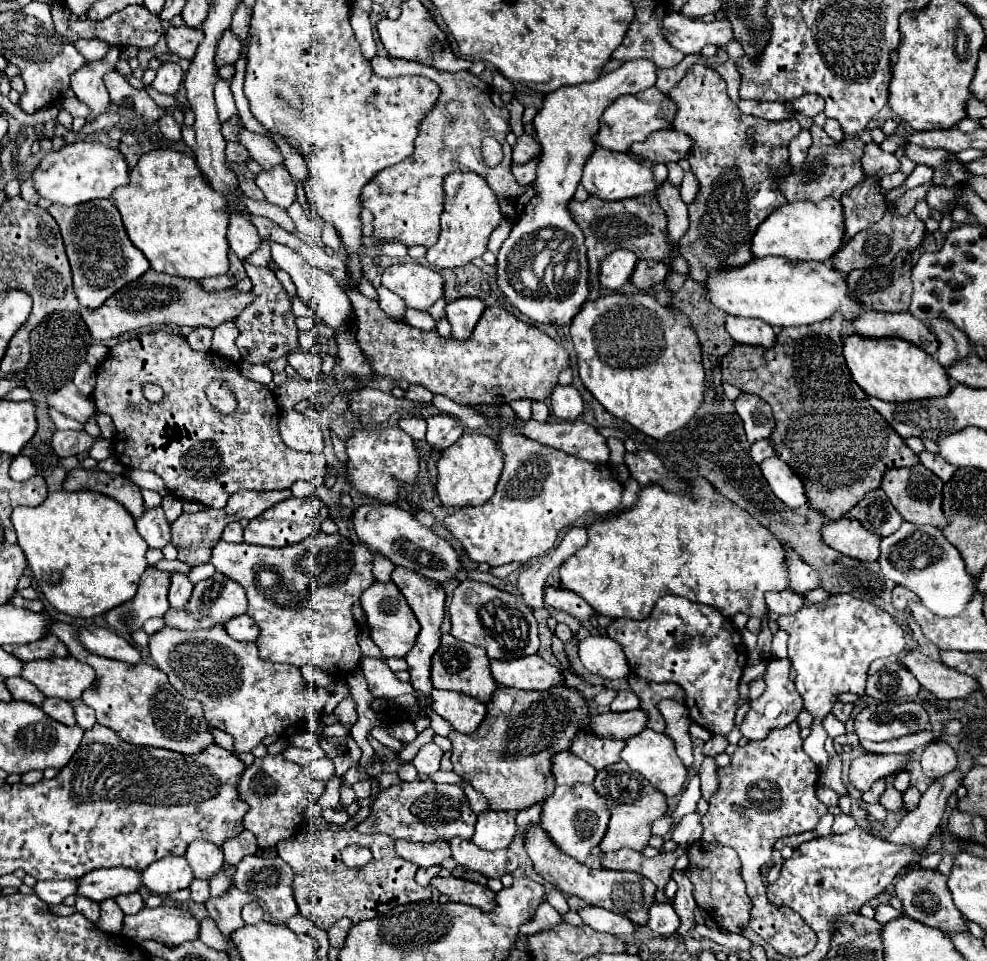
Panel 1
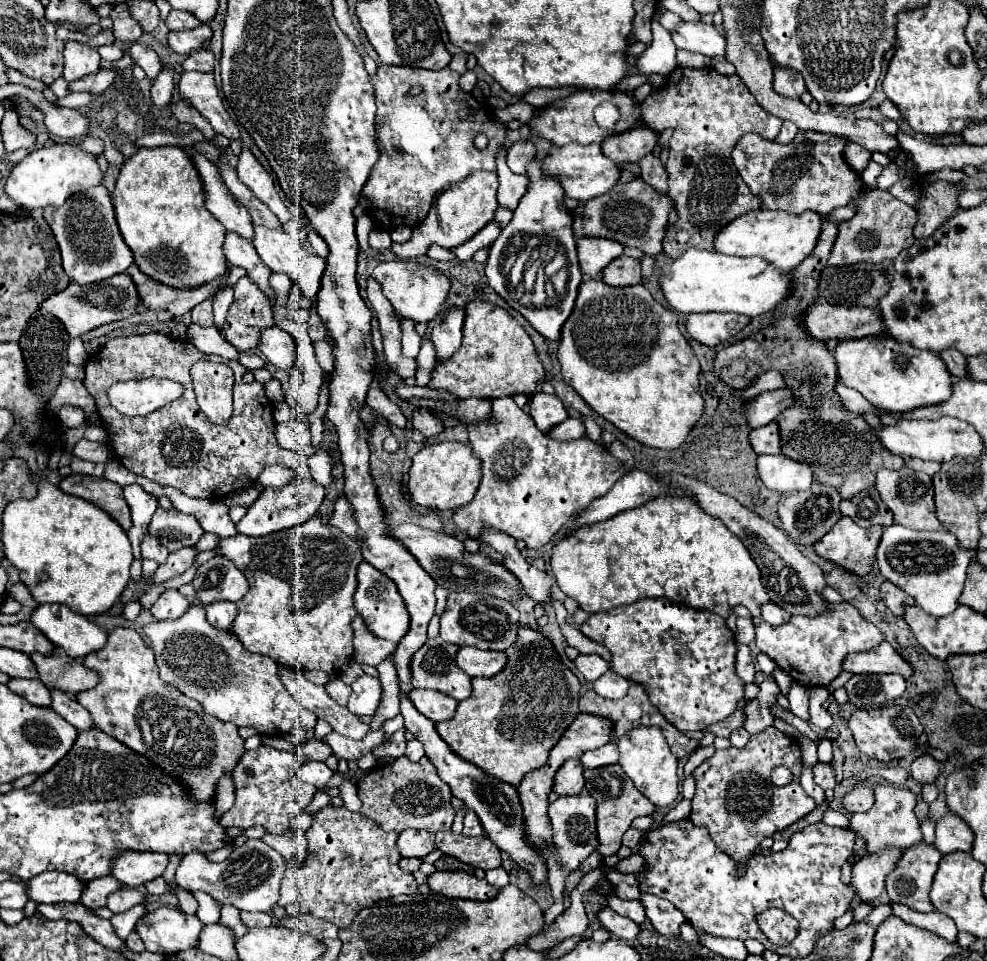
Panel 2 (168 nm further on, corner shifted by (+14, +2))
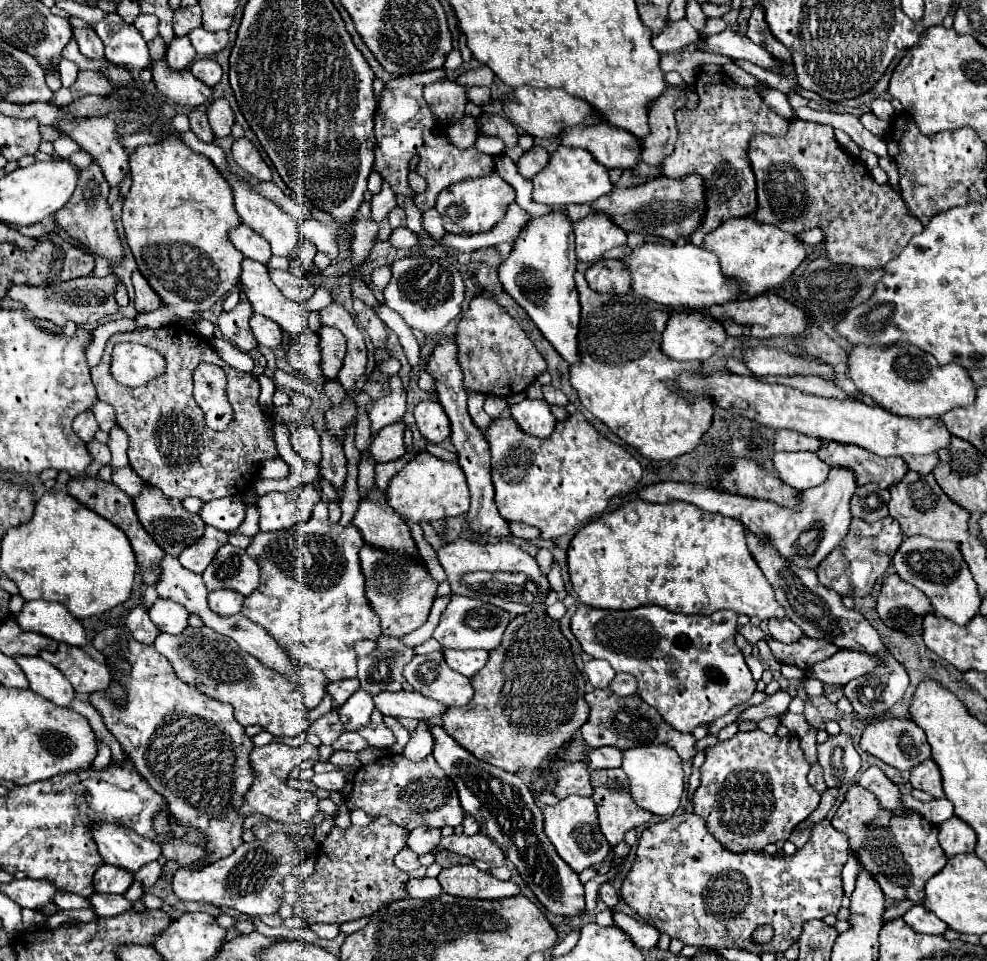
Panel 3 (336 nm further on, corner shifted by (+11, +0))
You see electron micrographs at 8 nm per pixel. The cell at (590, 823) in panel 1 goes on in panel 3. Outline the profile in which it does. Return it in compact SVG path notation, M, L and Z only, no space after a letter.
M576 794L568 796L568 798L560 800L556 806L544 806L542 816L544 816L544 832L546 832L546 836L554 844L558 856L576 874L580 874L588 866L600 864L608 856L610 846L608 846L604 834L600 832L596 804L594 804L592 798L584 798L584 796L576 796Z

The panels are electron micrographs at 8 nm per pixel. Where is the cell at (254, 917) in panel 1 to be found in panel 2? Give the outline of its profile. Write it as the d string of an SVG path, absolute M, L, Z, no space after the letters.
M241 912L241 920L249 926L249 928L263 928L263 926L271 926L273 918L271 914L263 914L263 912Z

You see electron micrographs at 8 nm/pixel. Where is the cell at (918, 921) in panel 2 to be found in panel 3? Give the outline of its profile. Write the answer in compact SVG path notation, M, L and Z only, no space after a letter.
M912 906L902 918L908 926L912 926L916 932L922 934L944 934L948 930L948 926L924 906Z

